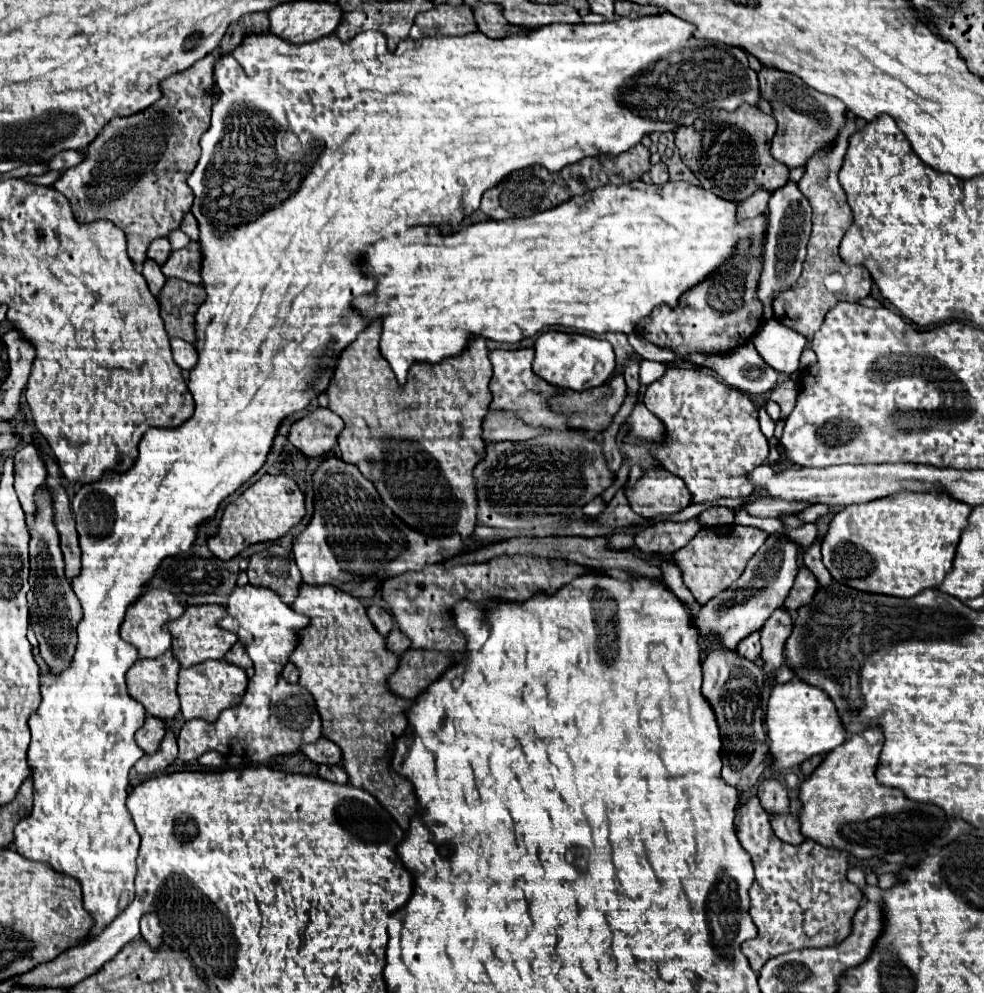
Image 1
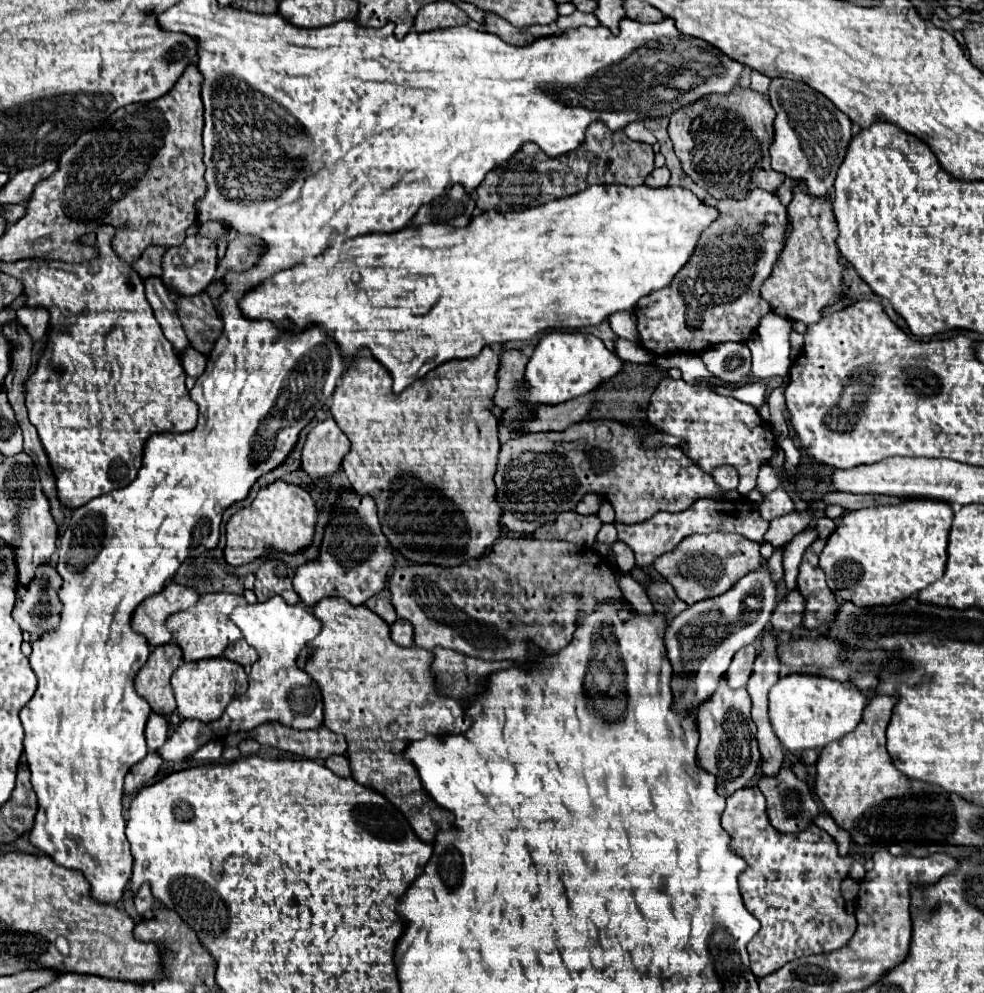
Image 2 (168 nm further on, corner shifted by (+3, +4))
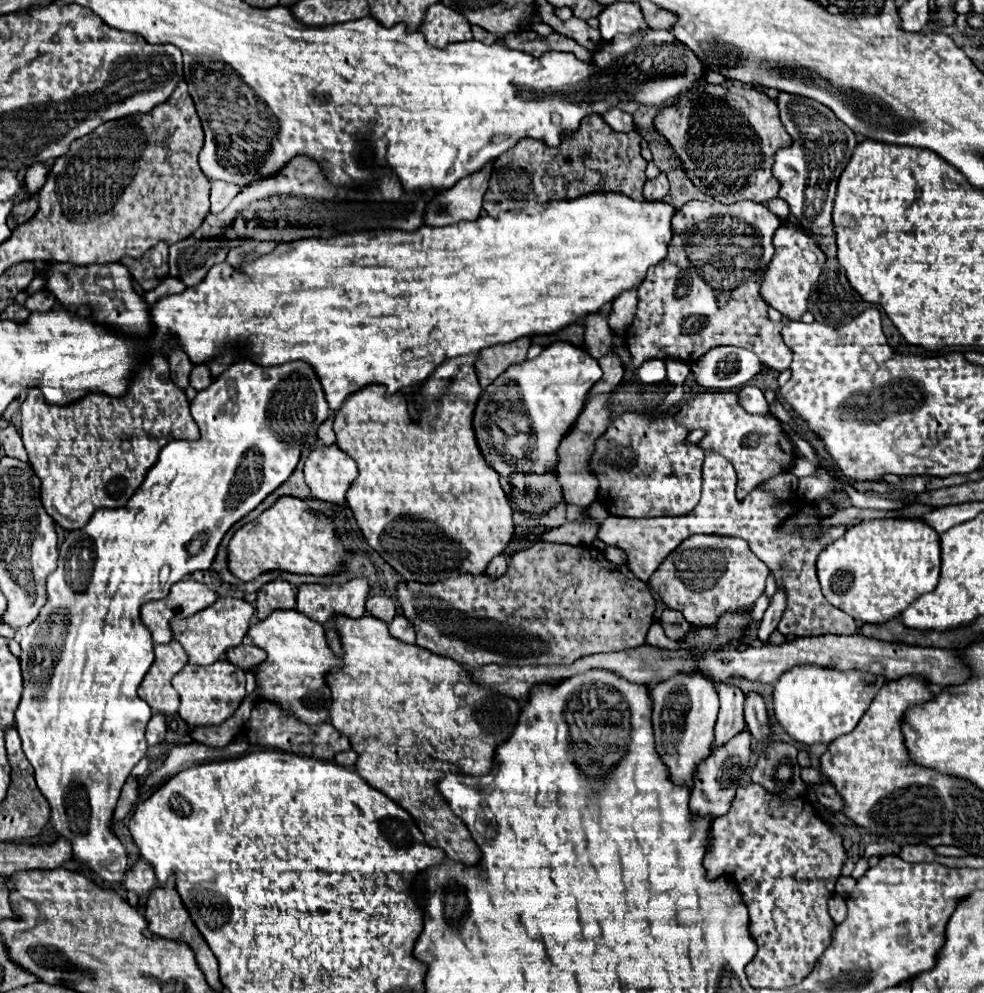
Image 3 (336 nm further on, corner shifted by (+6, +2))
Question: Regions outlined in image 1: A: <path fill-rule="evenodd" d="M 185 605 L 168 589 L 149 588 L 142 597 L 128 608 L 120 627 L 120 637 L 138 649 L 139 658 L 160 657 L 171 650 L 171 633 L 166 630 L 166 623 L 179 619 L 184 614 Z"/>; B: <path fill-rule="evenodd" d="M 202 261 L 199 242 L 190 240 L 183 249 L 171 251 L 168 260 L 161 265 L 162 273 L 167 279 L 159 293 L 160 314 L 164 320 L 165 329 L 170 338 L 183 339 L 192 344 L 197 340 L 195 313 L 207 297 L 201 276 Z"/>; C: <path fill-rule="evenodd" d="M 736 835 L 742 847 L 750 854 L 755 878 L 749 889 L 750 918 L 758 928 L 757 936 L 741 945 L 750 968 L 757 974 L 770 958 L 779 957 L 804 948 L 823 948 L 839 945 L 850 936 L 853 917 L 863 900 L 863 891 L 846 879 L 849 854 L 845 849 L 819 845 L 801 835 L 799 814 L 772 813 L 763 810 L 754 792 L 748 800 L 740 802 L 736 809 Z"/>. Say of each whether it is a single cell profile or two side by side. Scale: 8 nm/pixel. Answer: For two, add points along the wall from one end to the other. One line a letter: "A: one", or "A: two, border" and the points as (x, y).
A: one
B: two, border (167, 279), (173, 277), (202, 286)
C: two, border (770, 814), (771, 830), (781, 840), (797, 845), (805, 838)

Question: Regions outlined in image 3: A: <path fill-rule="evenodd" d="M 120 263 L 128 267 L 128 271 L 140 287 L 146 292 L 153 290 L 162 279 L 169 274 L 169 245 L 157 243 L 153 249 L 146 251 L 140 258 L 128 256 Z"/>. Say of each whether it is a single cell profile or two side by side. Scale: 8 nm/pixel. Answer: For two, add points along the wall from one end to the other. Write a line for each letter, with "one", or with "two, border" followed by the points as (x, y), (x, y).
A: one

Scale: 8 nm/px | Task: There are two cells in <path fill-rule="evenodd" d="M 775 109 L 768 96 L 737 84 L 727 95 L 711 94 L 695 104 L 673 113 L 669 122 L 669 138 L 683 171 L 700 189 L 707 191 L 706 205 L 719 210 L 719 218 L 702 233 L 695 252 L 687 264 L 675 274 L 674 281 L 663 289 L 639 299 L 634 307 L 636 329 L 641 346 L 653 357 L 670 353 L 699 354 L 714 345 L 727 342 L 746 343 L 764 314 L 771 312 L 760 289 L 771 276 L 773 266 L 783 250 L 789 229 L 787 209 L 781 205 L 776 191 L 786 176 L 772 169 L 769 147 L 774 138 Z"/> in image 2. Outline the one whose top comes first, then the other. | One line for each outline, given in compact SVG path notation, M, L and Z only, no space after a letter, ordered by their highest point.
M737 84L727 95L708 95L696 101L695 104L682 108L678 113L673 113L668 124L668 133L683 171L700 189L704 189L708 196L717 200L743 199L756 188L776 192L785 181L784 173L772 169L769 154L769 147L774 138L775 118L776 112L768 96Z
M753 189L743 199L704 199L706 205L719 210L719 218L702 233L695 252L687 264L675 274L674 281L663 289L639 299L634 307L636 329L641 346L652 353L653 357L670 353L699 354L714 345L727 342L746 343L764 314L771 312L767 300L763 299L760 289L771 276L773 266L783 250L785 235L789 229L787 209L781 205L776 192Z

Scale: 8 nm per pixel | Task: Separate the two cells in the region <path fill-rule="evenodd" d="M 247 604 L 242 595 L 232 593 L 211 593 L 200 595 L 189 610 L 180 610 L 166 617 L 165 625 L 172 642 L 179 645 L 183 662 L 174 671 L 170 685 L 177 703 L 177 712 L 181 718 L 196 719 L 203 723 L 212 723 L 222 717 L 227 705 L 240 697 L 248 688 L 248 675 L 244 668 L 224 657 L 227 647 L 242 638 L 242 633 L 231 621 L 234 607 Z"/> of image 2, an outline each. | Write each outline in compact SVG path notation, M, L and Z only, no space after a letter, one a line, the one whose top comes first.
M211 593L200 595L189 610L180 610L166 617L165 625L172 642L179 645L183 662L197 662L200 659L213 659L224 656L227 647L242 638L242 633L231 621L230 614L234 607L247 604L242 595L232 593Z
M224 656L213 659L200 659L197 662L182 662L174 671L170 685L177 703L177 712L181 718L196 719L203 723L212 723L222 717L227 705L240 697L248 688L248 675L244 668Z

